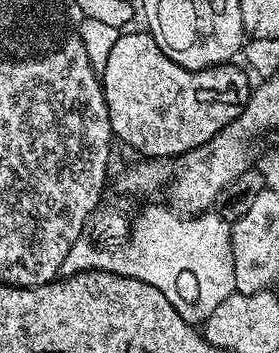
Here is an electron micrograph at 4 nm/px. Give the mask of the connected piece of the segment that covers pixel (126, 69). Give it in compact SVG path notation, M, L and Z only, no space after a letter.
M127 30L110 47L106 64L100 67L102 92L108 105L110 129L115 140L127 143L139 156L147 160L169 160L169 155L181 157L190 150L204 145L216 136L226 125L236 121L250 99L252 83L246 80L247 72L241 66L219 65L206 67L203 71L184 69L176 65L156 45L156 41L145 30Z

